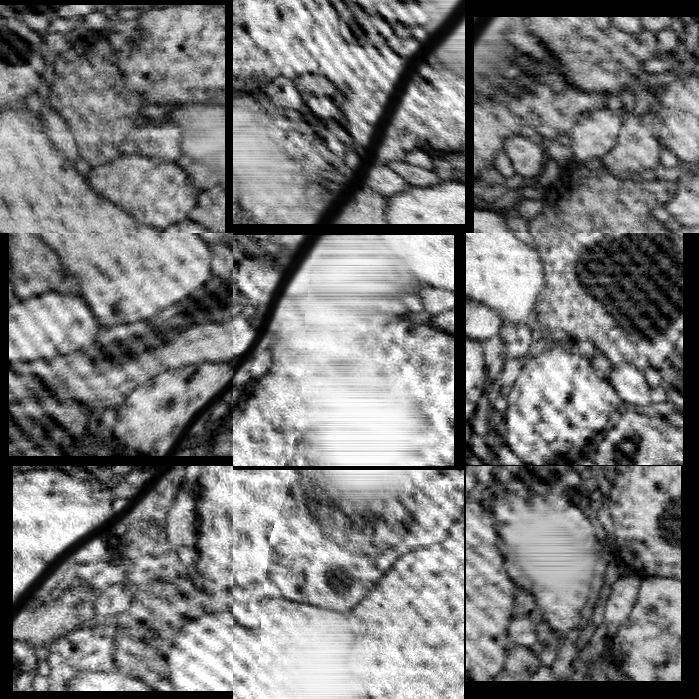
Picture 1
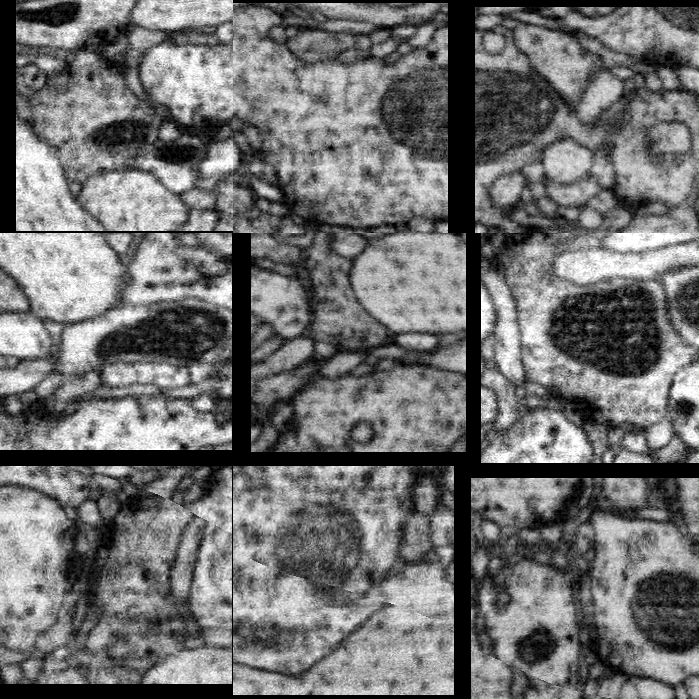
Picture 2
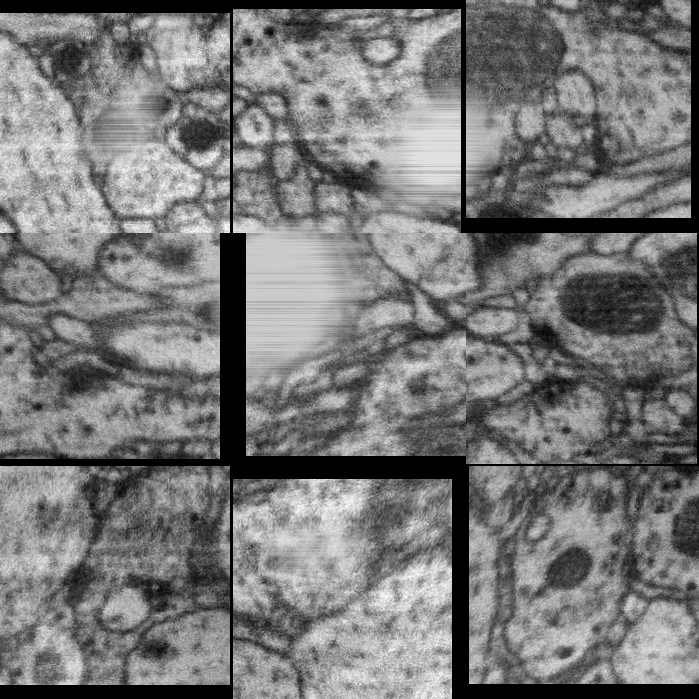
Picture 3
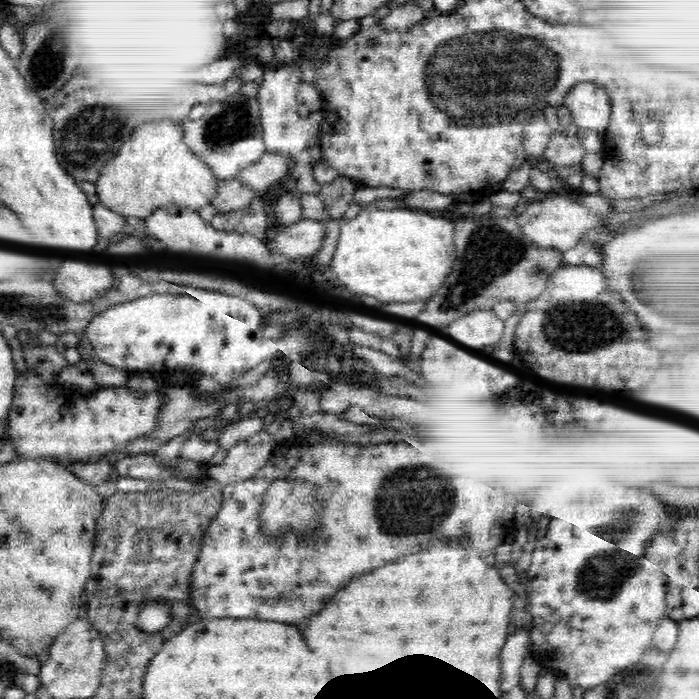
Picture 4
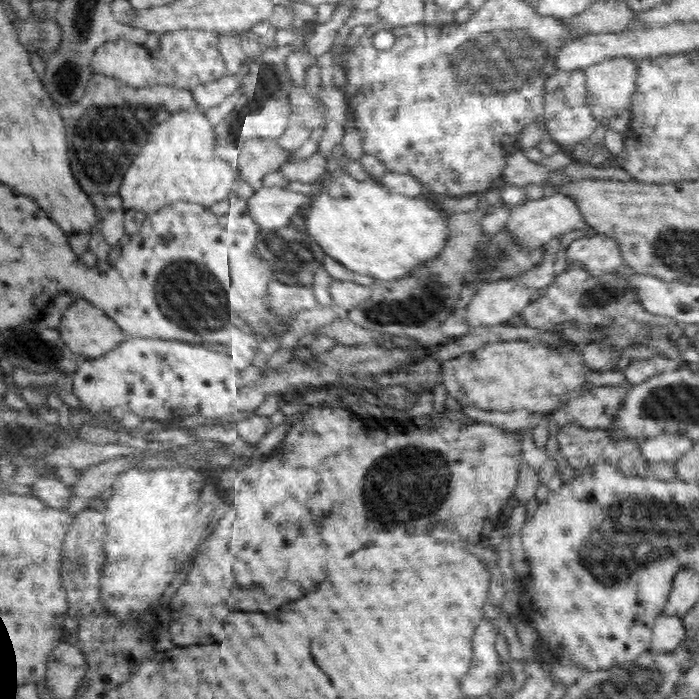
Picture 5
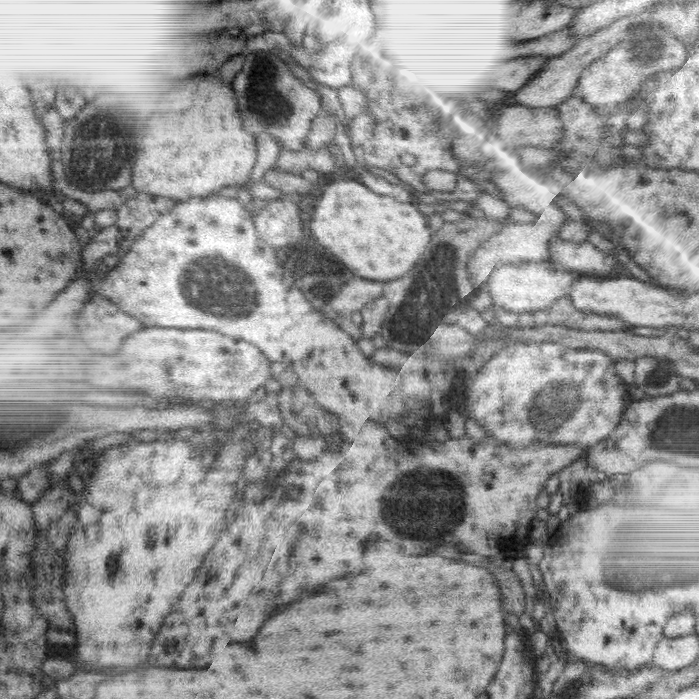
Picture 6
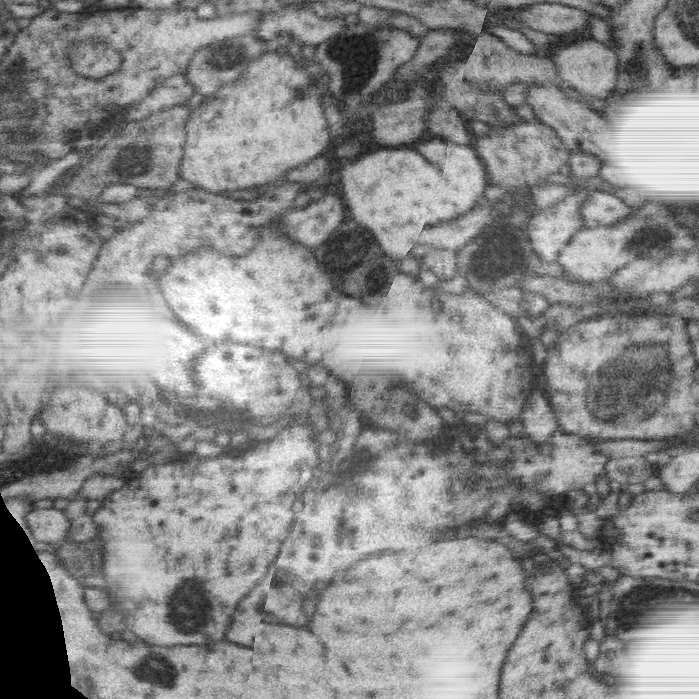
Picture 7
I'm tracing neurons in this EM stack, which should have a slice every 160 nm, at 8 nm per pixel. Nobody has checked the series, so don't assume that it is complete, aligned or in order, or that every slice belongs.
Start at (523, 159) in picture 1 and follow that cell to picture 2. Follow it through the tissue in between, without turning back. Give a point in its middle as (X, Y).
(507, 193)

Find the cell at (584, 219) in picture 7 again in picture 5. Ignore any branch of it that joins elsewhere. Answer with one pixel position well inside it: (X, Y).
(600, 252)

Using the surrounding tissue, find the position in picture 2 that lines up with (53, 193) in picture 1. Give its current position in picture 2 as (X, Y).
(22, 208)

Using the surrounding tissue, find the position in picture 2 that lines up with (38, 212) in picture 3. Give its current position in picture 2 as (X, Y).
(25, 225)

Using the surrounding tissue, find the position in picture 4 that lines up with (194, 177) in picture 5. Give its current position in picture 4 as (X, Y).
(190, 176)

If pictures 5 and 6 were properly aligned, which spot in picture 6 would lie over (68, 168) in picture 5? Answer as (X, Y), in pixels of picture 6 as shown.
(65, 164)

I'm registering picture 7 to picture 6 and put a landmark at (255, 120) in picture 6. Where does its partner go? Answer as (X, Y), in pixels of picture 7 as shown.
(312, 108)

